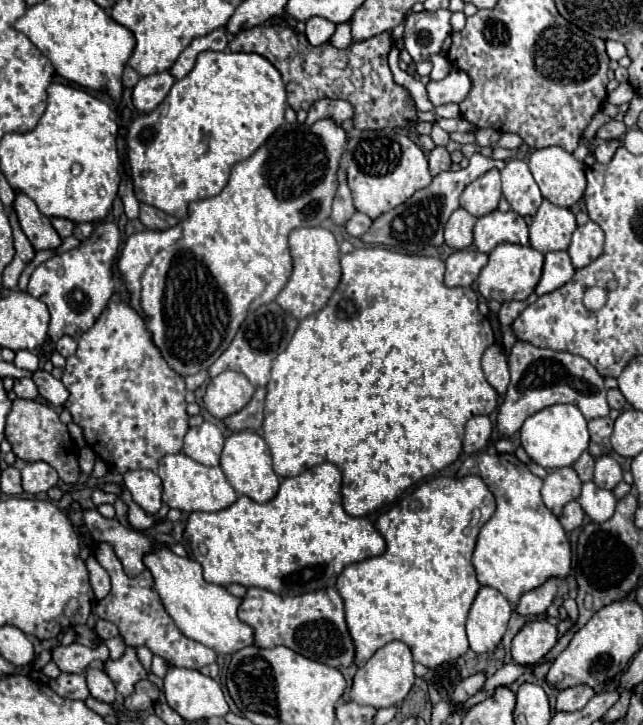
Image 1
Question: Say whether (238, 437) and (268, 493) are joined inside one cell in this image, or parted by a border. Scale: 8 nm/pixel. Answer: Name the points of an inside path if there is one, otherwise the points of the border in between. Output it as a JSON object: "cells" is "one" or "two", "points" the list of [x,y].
{"cells":"one","points":[[261,469],[263,482]]}

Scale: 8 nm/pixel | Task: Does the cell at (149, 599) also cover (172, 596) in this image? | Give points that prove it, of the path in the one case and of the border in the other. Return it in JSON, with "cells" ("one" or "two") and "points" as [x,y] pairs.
{"cells":"two","points":[[146,569],[151,571],[154,578],[154,589],[159,593],[167,614],[173,618],[177,628],[187,638],[212,648],[220,657]]}

